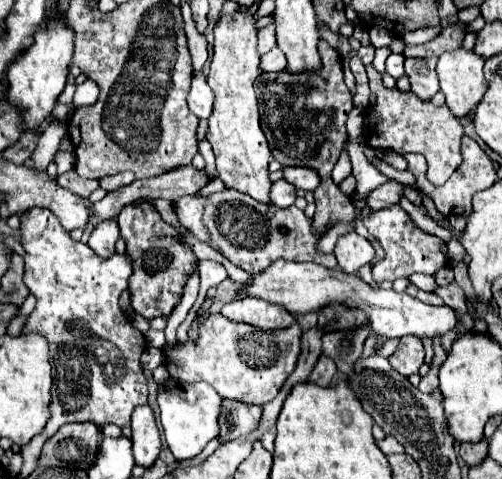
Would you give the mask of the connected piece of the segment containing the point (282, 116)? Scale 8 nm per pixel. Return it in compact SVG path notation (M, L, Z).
M319 42L319 54L323 60L323 68L319 74L303 72L273 72L259 74L255 82L255 90L259 92L259 112L261 112L261 128L271 146L273 158L285 166L285 160L293 160L293 166L307 166L319 172L321 186L315 190L315 216L313 228L325 232L333 224L353 222L355 212L349 196L345 196L339 186L331 180L331 170L337 164L337 158L347 142L345 120L353 108L351 94L343 82L341 56L327 42Z

